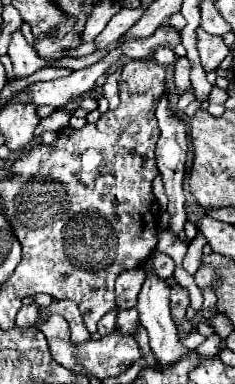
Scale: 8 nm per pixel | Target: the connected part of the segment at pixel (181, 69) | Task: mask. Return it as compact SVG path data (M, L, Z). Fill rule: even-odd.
M181 57L181 59L177 59L177 61L175 61L175 85L177 85L179 95L181 95L181 93L185 93L185 91L191 87L189 71L191 71L191 65L189 65L187 57Z

